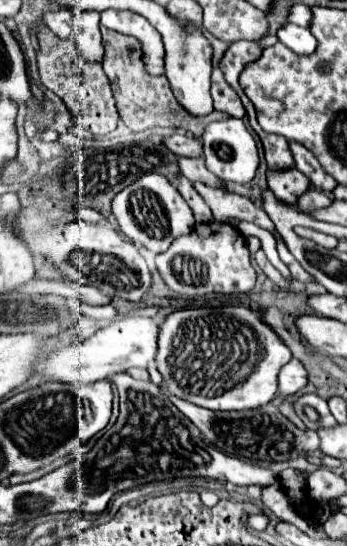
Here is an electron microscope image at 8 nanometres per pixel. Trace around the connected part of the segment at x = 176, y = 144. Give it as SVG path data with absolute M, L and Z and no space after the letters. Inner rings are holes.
M173 133L171 137L165 137L163 143L171 153L175 153L179 157L199 157L201 155L201 141L197 137Z

